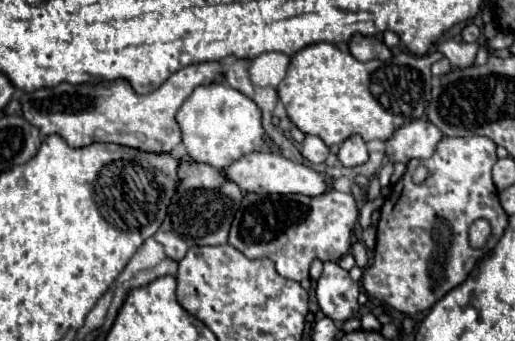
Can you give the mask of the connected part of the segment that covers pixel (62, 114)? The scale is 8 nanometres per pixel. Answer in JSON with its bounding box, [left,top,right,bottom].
[20,63,220,153]

